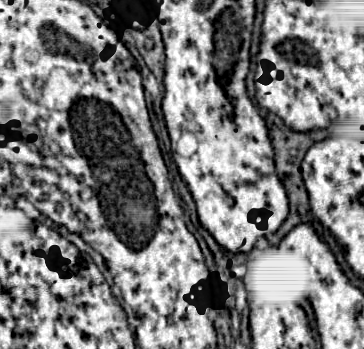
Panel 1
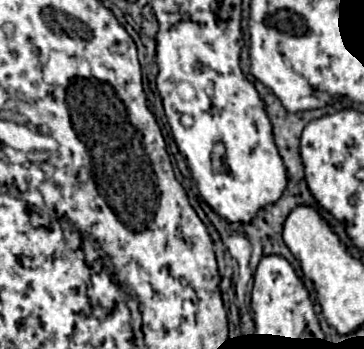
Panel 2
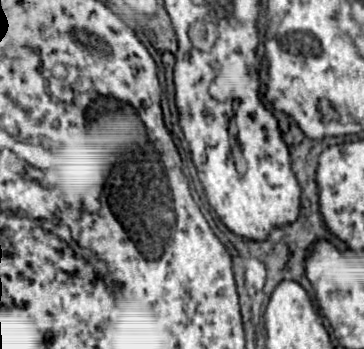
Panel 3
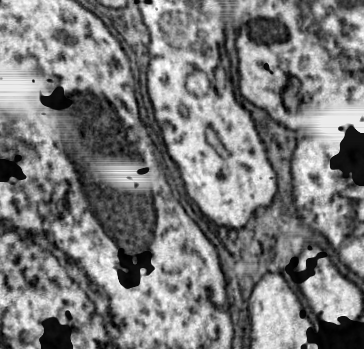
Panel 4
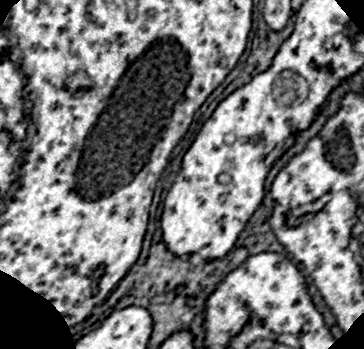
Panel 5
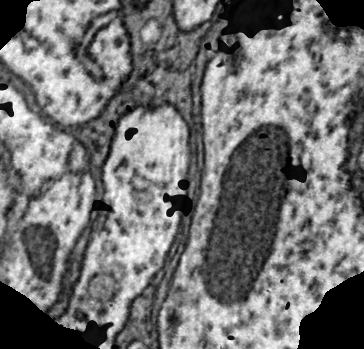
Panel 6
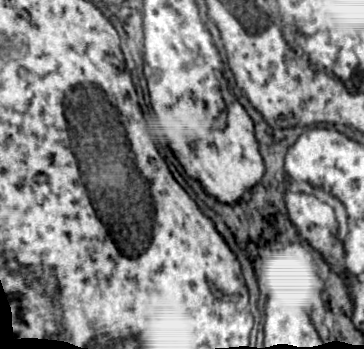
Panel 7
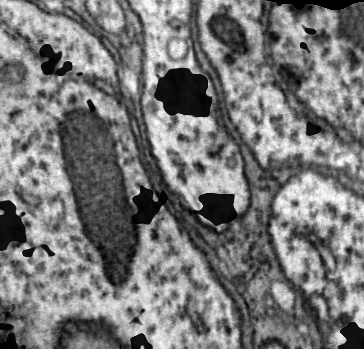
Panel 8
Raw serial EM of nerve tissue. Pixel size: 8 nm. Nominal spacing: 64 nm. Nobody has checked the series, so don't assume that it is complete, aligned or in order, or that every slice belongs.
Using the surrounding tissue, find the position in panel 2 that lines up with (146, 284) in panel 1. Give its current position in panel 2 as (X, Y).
(149, 262)

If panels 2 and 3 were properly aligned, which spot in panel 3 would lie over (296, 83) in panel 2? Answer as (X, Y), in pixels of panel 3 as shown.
(317, 108)

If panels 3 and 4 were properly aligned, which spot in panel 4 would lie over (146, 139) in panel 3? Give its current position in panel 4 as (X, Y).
(124, 135)

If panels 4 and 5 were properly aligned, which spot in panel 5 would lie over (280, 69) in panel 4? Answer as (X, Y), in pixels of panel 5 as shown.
(320, 195)

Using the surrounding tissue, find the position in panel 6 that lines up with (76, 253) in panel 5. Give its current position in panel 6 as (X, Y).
(262, 70)

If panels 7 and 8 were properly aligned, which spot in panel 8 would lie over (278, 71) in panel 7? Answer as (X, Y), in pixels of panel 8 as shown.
(276, 109)

